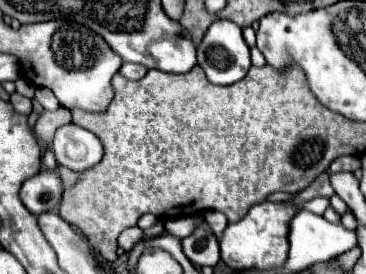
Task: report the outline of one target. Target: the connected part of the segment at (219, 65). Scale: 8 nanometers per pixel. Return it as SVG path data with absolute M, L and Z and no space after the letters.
M227 19L213 21L207 35L197 46L197 63L203 67L207 79L213 85L231 85L243 79L251 67L251 57L249 57L249 47L241 35L241 27Z

